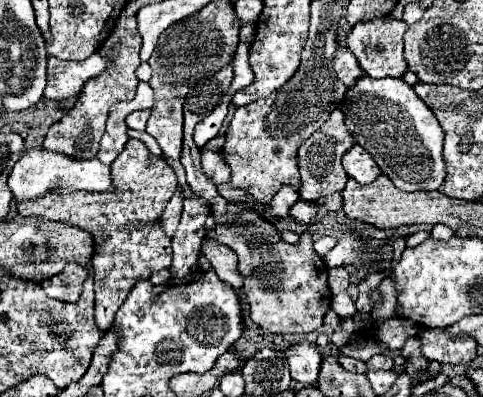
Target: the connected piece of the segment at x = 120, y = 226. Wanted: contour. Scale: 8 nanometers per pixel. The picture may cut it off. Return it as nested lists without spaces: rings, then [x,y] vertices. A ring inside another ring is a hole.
[[[129,139],[125,143],[125,149],[111,163],[111,179],[113,187],[103,193],[49,193],[33,201],[21,201],[17,207],[25,217],[41,215],[51,221],[65,221],[91,231],[95,239],[95,255],[91,259],[95,279],[95,323],[101,331],[111,327],[115,311],[123,305],[139,279],[149,279],[157,269],[171,265],[171,237],[153,229],[159,227],[155,217],[165,211],[165,205],[177,189],[175,171],[167,165],[167,161],[155,157],[139,139]],[[127,153],[133,153],[129,161]],[[127,199],[145,219],[127,219]]]

